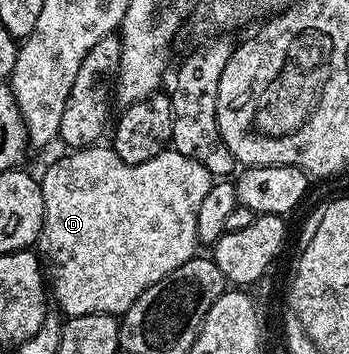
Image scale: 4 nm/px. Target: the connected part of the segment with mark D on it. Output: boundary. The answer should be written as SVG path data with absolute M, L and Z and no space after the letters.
M103 146L63 153L67 155L49 164L47 172L41 175L45 217L37 254L50 298L67 317L93 313L122 317L149 285L157 285L173 269L196 258L195 247L200 246L199 210L213 182L209 169L174 149L138 165L129 165L117 157L114 146Z

